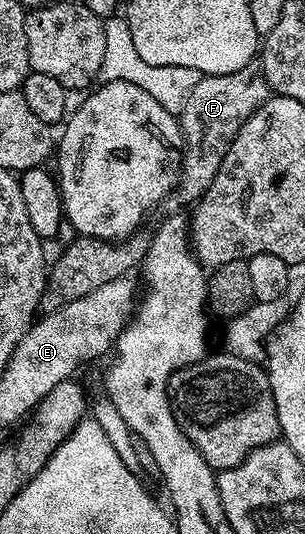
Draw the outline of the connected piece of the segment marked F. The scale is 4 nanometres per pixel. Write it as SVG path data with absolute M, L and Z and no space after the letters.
M258 66L237 69L237 73L204 75L197 81L193 93L177 116L183 134L183 150L179 164L179 181L175 190L163 200L164 212L175 213L198 203L213 181L233 137L245 125L248 117L269 98L267 79Z

